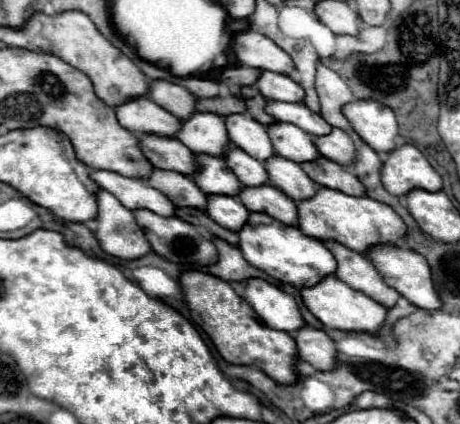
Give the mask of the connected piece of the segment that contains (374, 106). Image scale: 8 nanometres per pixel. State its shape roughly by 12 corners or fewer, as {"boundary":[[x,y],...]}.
{"boundary":[[379,101],[345,105],[345,117],[377,153],[391,153],[395,113]]}

